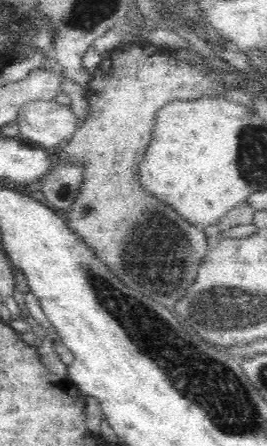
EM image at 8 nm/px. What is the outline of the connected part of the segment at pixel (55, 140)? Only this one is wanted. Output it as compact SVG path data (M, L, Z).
M37 99L21 107L16 122L21 139L27 139L49 150L60 148L69 142L81 120L69 105Z

